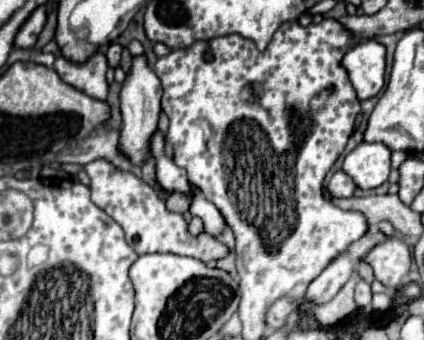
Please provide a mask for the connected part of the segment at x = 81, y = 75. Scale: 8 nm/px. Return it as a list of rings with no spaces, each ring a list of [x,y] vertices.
[[[94,52],[84,64],[76,64],[62,54],[56,56],[54,70],[58,76],[74,86],[76,90],[82,90],[90,98],[96,100],[106,100],[108,96],[108,82],[106,82],[106,56],[102,52]]]

